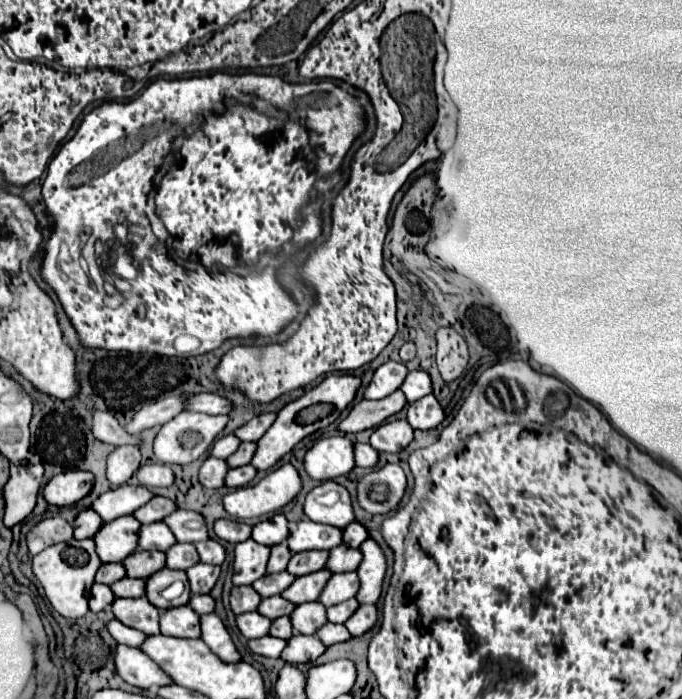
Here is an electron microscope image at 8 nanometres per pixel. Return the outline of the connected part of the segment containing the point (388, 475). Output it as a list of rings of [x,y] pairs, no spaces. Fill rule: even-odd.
[[[385,464],[357,480],[357,504],[369,514],[391,512],[405,494],[405,472],[399,464]]]

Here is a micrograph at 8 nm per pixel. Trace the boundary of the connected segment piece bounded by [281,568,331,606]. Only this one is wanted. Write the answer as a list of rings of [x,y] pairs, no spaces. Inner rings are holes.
[[[327,568],[307,574],[307,576],[299,576],[287,590],[281,592],[281,596],[285,600],[293,602],[295,606],[303,604],[303,602],[315,602],[329,578],[331,578],[331,572],[327,572]]]

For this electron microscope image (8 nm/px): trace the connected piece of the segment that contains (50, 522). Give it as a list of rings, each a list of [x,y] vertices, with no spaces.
[[[59,516],[45,518],[29,530],[27,548],[29,548],[29,554],[35,556],[41,550],[45,550],[47,546],[53,546],[57,542],[67,542],[71,538],[73,538],[73,530],[71,530],[69,522],[65,522]]]

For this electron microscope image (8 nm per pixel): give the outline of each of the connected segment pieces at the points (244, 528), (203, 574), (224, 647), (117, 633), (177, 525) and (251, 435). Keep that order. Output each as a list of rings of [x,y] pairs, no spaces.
[[[233,518],[217,520],[213,530],[221,540],[231,542],[231,544],[239,544],[239,542],[245,542],[247,538],[251,538],[251,526],[245,522],[233,520]]]
[[[197,562],[195,566],[187,568],[185,574],[189,578],[189,584],[191,584],[191,592],[193,594],[209,594],[211,588],[215,586],[219,574],[221,574],[221,568],[219,566]]]
[[[205,614],[199,618],[201,620],[201,640],[215,652],[223,662],[239,662],[241,656],[225,630],[221,618],[217,614]]]
[[[109,620],[105,622],[105,628],[107,632],[119,642],[119,644],[127,644],[127,646],[141,646],[143,642],[143,632],[135,630],[135,628],[129,628],[125,624],[121,624],[119,620]]]
[[[175,510],[171,516],[165,516],[163,522],[169,524],[177,542],[199,542],[207,540],[207,526],[201,514],[191,510]]]
[[[271,412],[255,416],[247,424],[239,426],[237,430],[233,430],[233,436],[239,436],[241,442],[255,442],[265,434],[265,430],[273,424],[273,420],[275,420],[275,414],[271,414]]]

